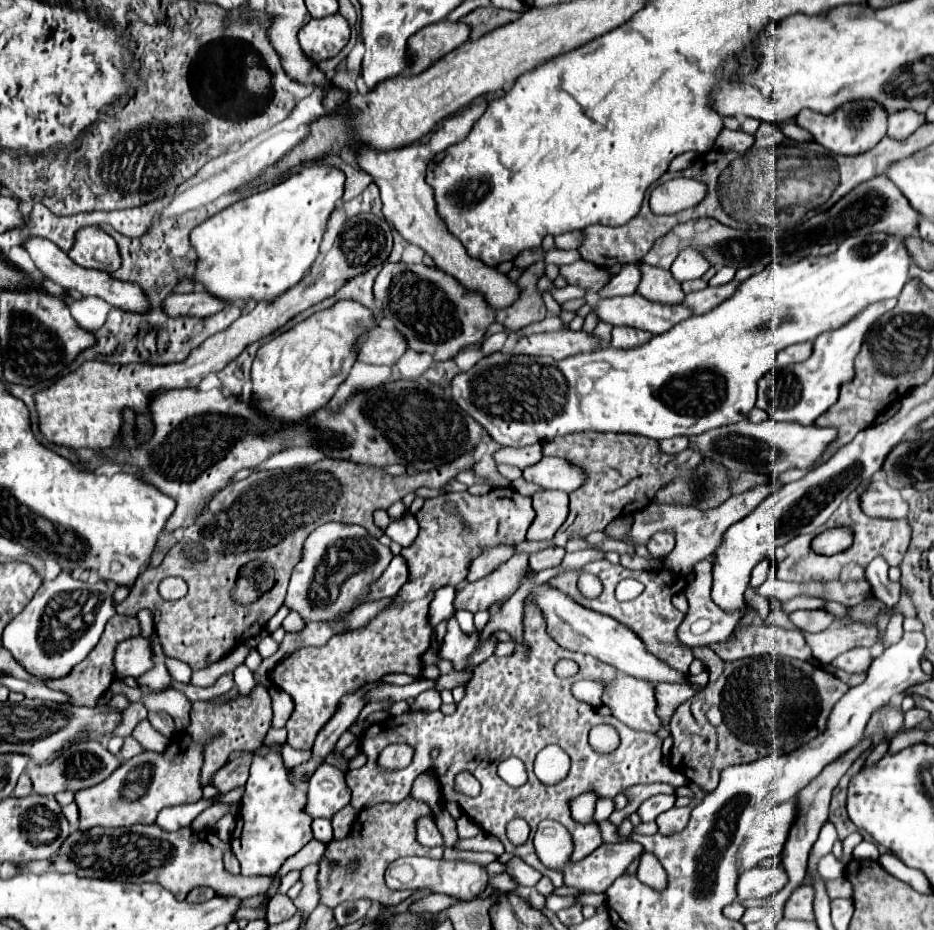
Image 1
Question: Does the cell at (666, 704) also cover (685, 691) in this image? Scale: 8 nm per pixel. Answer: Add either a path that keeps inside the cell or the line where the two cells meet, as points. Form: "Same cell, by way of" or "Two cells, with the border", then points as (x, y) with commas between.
Same cell, by way of (674, 698)

